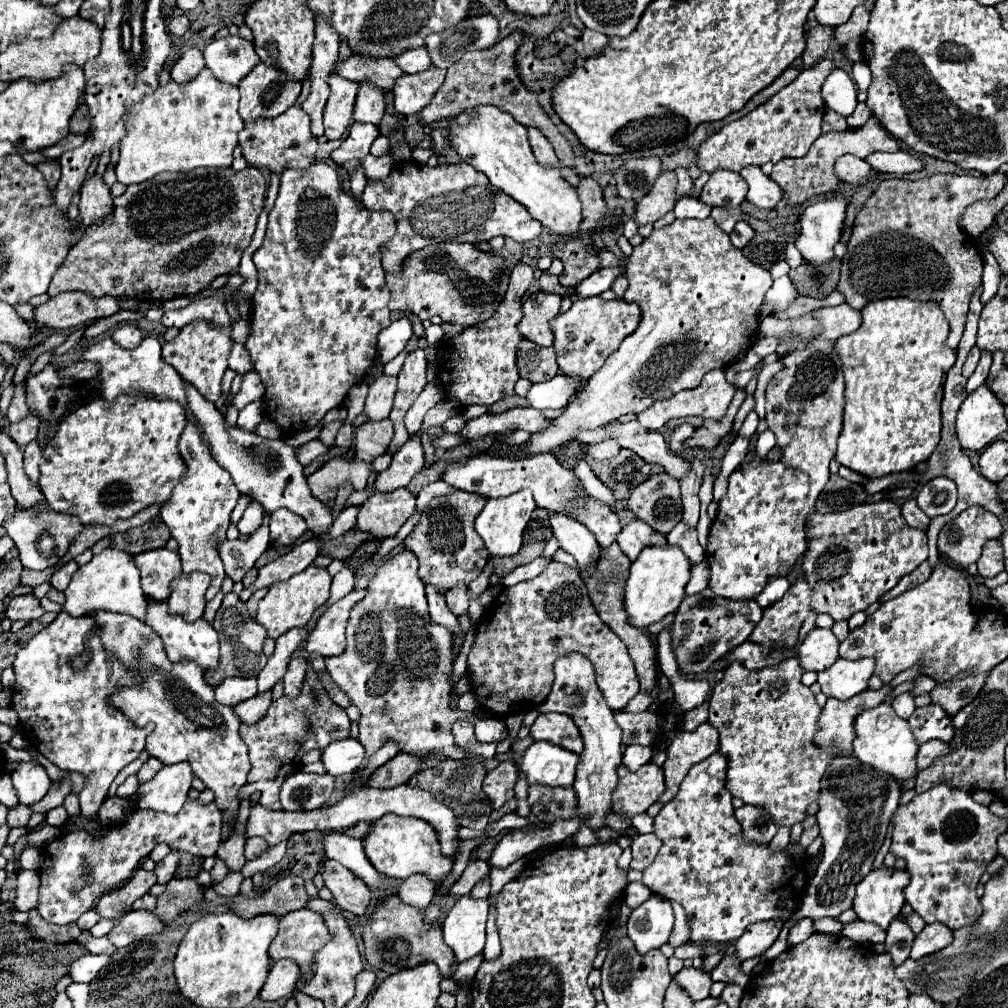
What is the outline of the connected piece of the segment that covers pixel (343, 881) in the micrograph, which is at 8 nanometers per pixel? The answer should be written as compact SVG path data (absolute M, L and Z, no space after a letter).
M336 860L324 862L324 884L334 896L334 904L342 910L348 910L356 916L364 916L370 904L370 890L368 886L356 878L348 868L344 868Z

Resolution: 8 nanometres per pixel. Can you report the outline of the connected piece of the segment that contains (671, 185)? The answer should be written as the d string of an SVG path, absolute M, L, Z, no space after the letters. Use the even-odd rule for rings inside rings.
M662 172L662 176L656 180L654 188L638 202L634 220L642 226L648 222L656 222L660 216L674 210L674 204L678 200L676 194L676 174L674 172Z

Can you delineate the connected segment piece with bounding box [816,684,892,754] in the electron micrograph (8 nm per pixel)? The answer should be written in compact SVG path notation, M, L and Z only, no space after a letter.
M884 684L880 690L864 690L860 694L856 694L852 700L832 700L828 698L828 702L822 708L820 714L820 730L816 734L816 744L820 748L830 748L830 746L838 746L844 754L850 754L850 744L854 740L854 728L852 722L856 718L856 714L860 714L866 708L878 706L880 702L886 700L886 696L890 696L892 686Z

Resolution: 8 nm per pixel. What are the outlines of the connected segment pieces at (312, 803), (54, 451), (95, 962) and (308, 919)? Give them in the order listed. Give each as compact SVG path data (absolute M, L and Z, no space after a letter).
M292 772L280 788L280 802L284 810L314 810L326 804L334 790L334 776Z
M118 396L114 402L100 398L72 410L72 414L66 414L58 424L58 432L44 448L40 460L38 484L46 496L46 504L54 512L78 516L86 526L112 526L118 518L130 518L152 504L166 502L186 468L176 448L184 426L186 414L174 400Z
M86 954L70 966L70 978L74 982L92 982L98 972L110 964L110 954Z
M302 908L280 918L278 934L272 940L268 954L272 960L290 958L298 962L302 972L310 972L314 952L318 952L330 938L322 916Z

